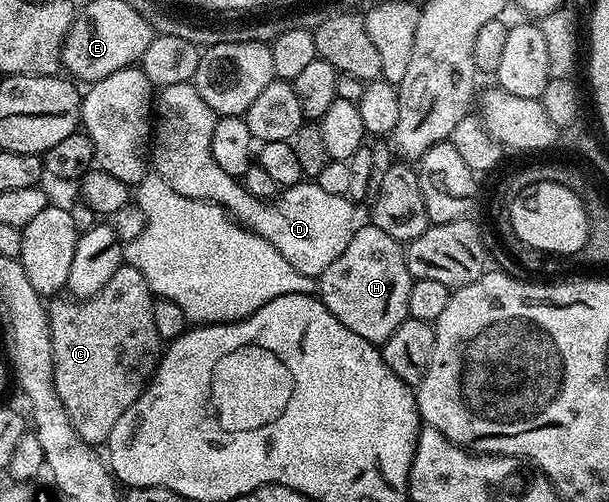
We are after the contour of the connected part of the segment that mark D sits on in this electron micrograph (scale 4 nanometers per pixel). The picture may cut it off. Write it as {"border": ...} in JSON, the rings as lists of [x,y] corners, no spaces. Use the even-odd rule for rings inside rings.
{"border":[[[193,82],[181,83],[180,85],[168,85],[157,92],[152,119],[152,167],[176,193],[184,193],[184,197],[192,197],[200,201],[218,203],[226,211],[229,211],[243,227],[255,231],[260,237],[264,237],[296,269],[305,275],[319,276],[348,249],[348,241],[352,241],[356,230],[354,223],[354,207],[345,195],[336,197],[333,193],[327,193],[320,189],[317,181],[303,181],[285,188],[277,197],[267,201],[258,199],[253,193],[246,190],[235,176],[224,173],[220,165],[216,165],[216,157],[212,157],[212,129],[216,129],[219,116],[200,97],[200,93],[194,88]]]}

